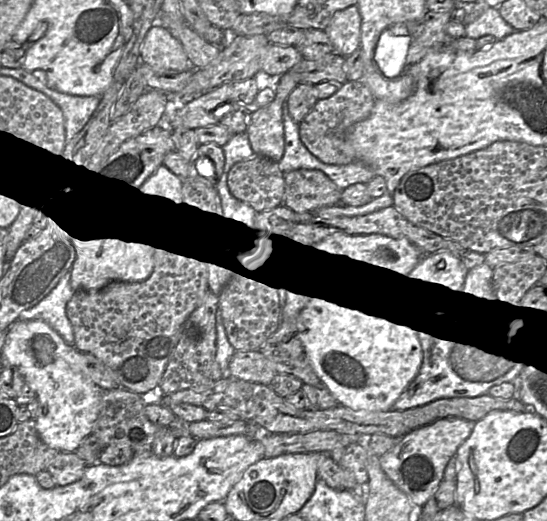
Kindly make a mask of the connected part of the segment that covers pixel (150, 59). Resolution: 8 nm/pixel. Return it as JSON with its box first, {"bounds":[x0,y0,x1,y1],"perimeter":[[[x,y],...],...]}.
{"bounds":[140,25,193,75],"perimeter":[[[152,25],[140,50],[140,62],[160,75],[176,75],[193,69],[182,47],[162,26]]]}

